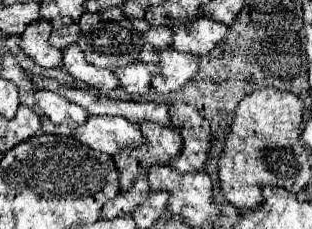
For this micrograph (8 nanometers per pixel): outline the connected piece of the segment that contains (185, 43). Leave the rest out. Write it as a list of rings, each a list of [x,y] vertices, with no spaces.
[[[207,17],[195,19],[193,23],[187,25],[169,25],[169,27],[175,33],[173,49],[191,55],[207,55],[209,51],[213,51],[223,41],[229,29],[227,25],[215,23]]]

